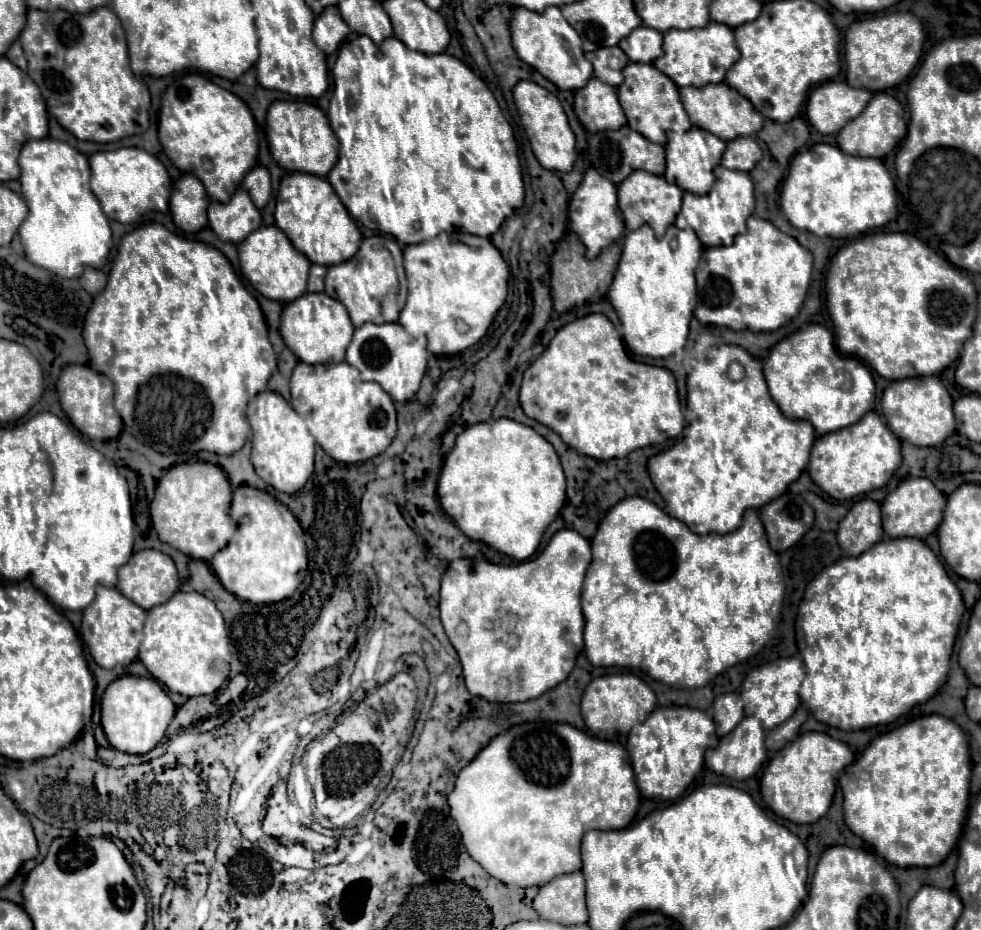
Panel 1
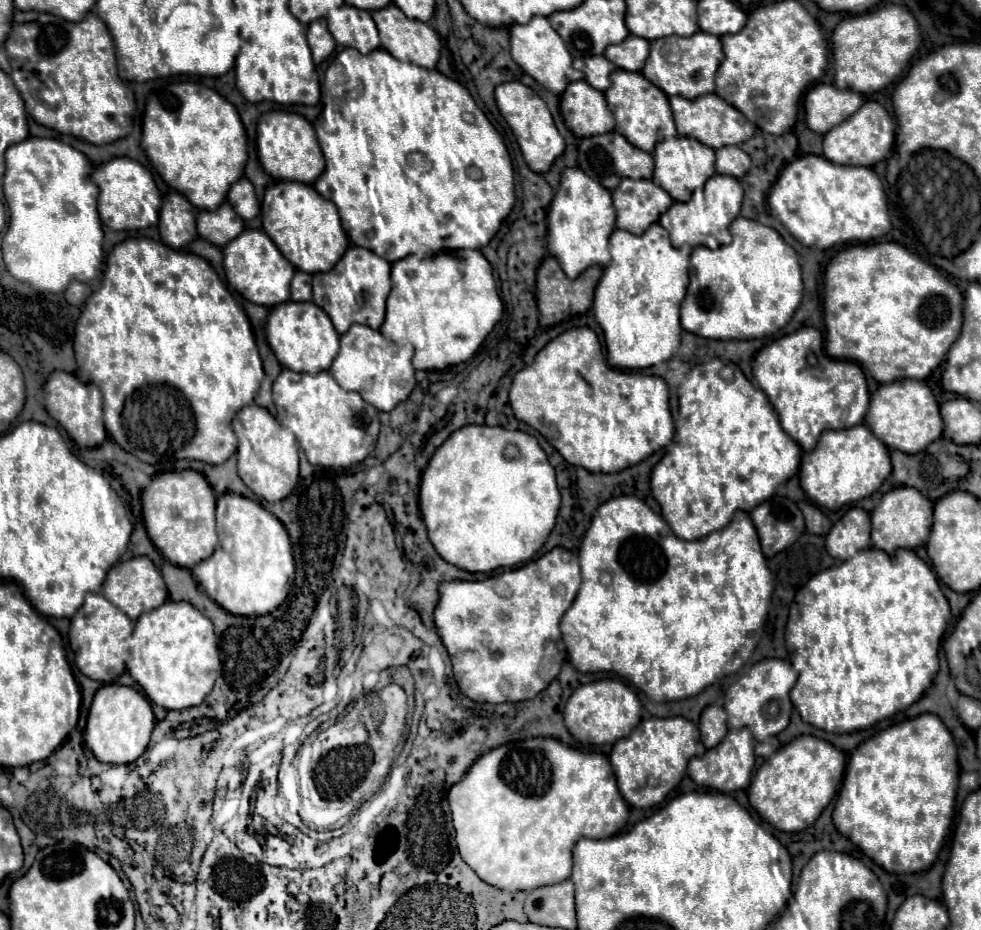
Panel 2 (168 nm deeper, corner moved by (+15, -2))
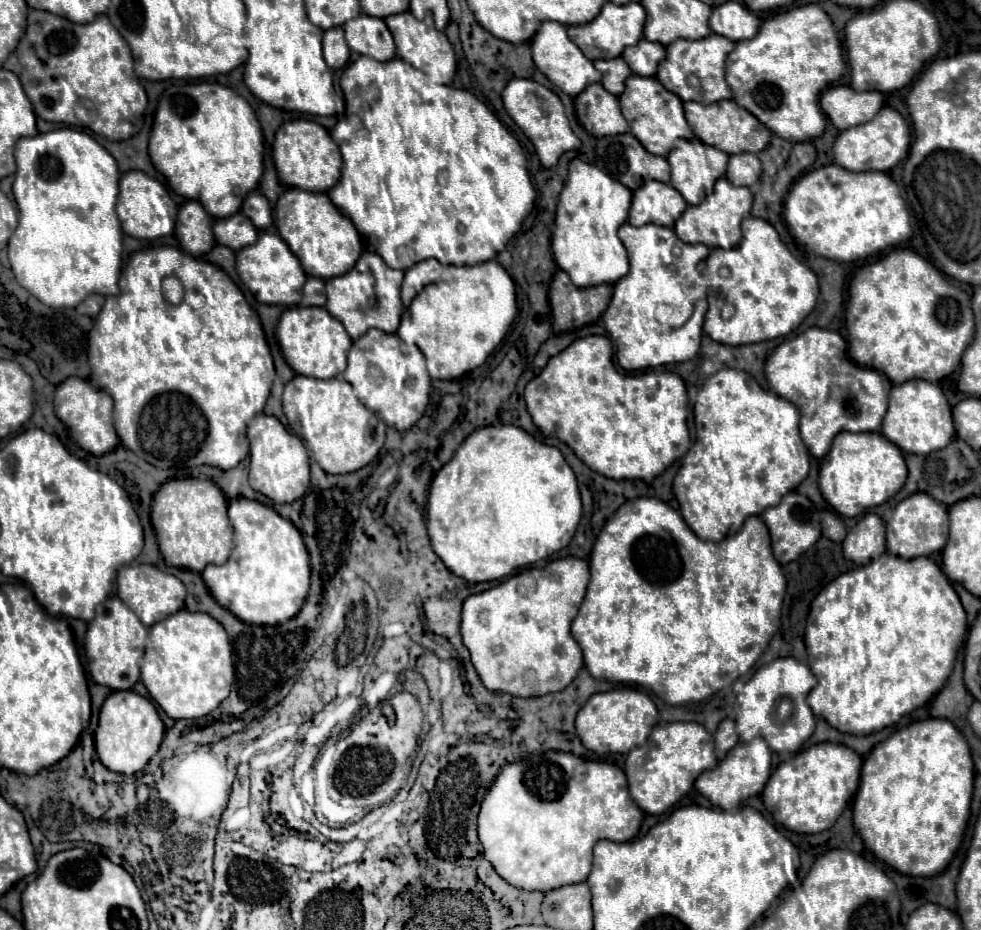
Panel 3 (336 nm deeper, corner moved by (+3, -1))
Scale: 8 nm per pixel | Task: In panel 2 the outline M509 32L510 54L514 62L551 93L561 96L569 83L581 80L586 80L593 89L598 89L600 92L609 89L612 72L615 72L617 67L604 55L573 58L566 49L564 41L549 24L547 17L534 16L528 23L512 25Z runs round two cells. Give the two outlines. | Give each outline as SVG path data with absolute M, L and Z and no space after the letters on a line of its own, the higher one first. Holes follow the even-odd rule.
M534 16L528 23L514 24L509 28L510 32L510 54L517 66L520 66L529 77L544 88L561 96L573 81L585 80L583 71L575 70L573 57L570 55L564 41L557 36L556 31L549 24L547 17Z
M604 55L573 58L573 67L583 71L586 82L600 92L609 89L612 72L617 68Z

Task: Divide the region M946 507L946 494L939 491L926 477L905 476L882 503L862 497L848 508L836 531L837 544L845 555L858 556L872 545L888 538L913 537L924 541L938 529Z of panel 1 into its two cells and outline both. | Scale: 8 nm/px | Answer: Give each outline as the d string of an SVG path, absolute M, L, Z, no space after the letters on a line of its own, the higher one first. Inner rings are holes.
M905 476L894 491L880 503L885 537L913 537L924 541L938 529L946 507L946 494L939 491L926 477Z
M862 497L848 508L836 531L837 544L845 555L858 556L884 540L880 503Z

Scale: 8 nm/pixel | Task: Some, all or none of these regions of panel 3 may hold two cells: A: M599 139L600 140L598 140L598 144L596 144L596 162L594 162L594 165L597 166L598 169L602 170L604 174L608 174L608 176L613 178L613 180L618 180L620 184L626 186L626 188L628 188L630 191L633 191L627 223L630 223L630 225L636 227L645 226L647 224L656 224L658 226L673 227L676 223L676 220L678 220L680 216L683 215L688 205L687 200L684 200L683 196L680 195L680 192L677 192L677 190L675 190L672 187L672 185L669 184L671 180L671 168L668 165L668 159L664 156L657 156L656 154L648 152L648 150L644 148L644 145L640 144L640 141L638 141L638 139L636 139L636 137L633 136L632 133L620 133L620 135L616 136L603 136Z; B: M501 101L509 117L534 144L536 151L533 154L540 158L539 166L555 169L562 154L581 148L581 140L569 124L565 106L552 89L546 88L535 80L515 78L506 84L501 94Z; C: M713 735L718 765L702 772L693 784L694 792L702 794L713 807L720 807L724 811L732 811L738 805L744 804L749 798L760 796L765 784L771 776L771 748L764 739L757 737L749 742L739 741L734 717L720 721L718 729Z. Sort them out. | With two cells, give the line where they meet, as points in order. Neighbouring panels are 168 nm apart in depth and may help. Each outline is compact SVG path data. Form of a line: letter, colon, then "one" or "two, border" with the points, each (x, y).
A: two, border (668, 183), (658, 179), (645, 178), (633, 191)
B: one
C: two, border (739, 743), (728, 752), (719, 760)

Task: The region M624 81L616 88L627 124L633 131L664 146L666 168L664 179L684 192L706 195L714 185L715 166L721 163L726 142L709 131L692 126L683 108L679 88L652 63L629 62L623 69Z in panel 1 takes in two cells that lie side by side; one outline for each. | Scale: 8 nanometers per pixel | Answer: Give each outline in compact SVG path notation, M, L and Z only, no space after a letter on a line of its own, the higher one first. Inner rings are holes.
M629 62L623 69L624 81L616 88L627 124L633 131L658 145L666 145L667 132L685 132L692 123L683 108L679 88L652 63Z
M690 127L685 132L667 132L667 141L664 146L666 151L666 168L664 168L664 179L680 187L684 192L690 191L697 195L706 195L714 185L715 166L721 163L726 142L709 131L700 127Z

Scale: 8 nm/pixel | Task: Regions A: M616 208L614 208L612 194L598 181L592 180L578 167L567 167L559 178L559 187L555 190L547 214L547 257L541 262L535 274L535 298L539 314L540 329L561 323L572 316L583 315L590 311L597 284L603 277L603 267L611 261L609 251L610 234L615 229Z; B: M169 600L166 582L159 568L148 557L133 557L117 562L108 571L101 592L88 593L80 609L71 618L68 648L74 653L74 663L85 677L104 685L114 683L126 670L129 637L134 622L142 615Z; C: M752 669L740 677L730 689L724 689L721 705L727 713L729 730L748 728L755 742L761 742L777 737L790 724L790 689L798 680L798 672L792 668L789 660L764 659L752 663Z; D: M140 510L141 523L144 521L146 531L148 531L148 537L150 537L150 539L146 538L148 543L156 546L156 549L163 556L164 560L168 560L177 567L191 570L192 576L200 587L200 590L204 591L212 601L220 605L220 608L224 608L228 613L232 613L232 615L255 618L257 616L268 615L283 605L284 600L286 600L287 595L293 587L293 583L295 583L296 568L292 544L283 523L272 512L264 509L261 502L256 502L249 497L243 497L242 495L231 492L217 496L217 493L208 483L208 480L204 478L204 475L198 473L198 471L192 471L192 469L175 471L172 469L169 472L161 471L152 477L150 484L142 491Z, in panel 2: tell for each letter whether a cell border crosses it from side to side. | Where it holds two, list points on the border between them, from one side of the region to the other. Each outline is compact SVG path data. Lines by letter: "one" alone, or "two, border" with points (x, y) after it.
A: two, border (548, 255), (555, 259), (569, 278), (576, 278), (594, 264), (602, 268)
B: two, border (100, 594), (103, 594), (115, 604), (133, 622)
C: one
D: two, border (217, 496), (214, 520), (218, 545), (207, 558), (200, 560), (190, 569)

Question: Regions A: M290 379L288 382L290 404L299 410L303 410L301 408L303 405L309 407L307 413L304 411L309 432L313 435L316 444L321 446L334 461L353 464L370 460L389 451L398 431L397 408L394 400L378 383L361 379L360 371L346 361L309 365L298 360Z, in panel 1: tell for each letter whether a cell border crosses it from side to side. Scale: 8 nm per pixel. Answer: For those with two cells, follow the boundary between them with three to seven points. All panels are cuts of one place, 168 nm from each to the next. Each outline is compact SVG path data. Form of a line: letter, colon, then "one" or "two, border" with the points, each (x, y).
A: one

